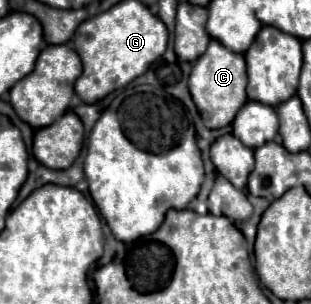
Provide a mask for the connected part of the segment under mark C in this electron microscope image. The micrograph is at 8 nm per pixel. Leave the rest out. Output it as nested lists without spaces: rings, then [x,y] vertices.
[[[212,40],[206,52],[194,62],[188,78],[188,88],[206,128],[228,126],[246,98],[246,62],[242,54],[232,52],[222,42]]]

